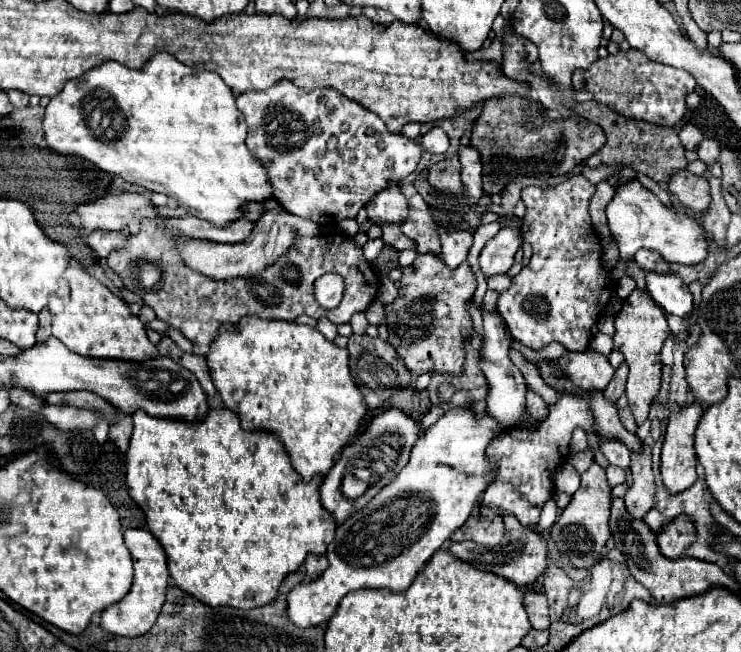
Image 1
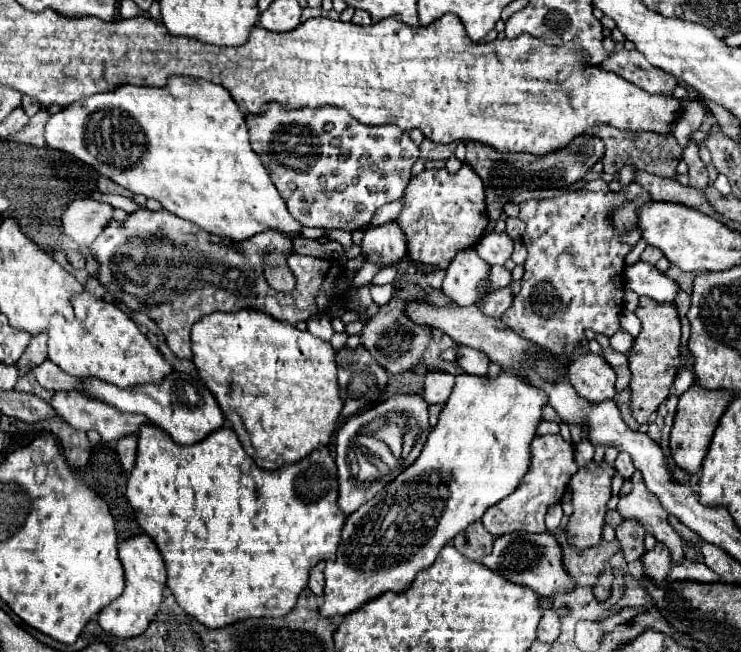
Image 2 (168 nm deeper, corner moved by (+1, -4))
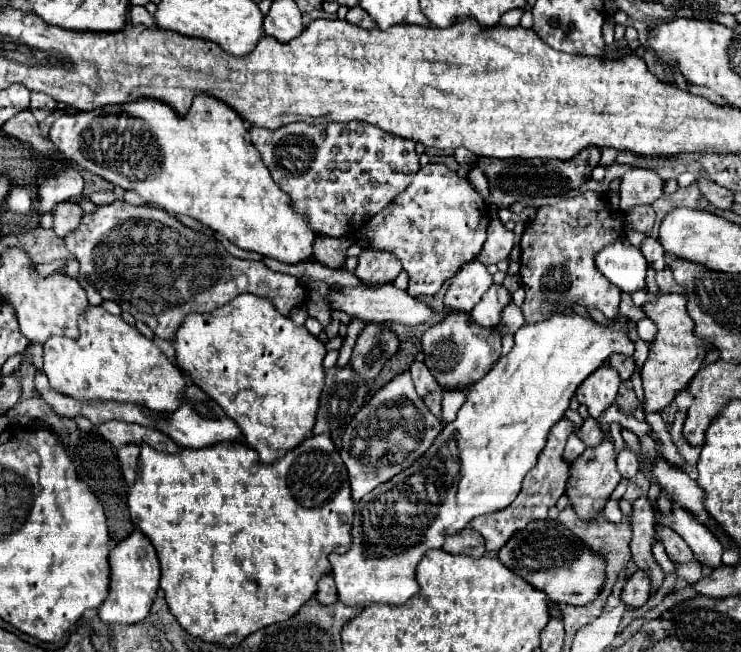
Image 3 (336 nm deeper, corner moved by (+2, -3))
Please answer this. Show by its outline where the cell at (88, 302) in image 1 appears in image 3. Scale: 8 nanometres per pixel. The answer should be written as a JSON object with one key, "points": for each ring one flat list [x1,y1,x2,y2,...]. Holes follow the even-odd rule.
{"points":[[87,306,83,316,79,318,79,338,67,336,51,336,45,348,43,370,55,390,69,394,81,400,117,400,117,402,133,402,145,404,155,412,173,412,177,408,177,398,185,388,185,378,177,366,173,366,165,354,153,344,153,340,145,338,135,326,129,326,121,316,109,314,103,306]]}

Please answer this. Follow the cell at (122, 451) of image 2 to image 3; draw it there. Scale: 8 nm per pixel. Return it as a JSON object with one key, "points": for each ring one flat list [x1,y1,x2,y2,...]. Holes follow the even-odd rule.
{"points":[[125,444,119,448,119,462,121,470,127,482,135,480,135,470,137,470,137,458,139,458,139,446,137,444]]}

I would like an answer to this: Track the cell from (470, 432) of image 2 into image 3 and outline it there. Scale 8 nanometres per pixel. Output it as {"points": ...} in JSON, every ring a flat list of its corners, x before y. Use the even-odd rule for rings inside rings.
{"points":[[555,314,551,316,549,320,545,322,537,322,537,324,525,324,521,326,517,332,515,332,515,346,513,350,507,354,507,356,501,356,493,366,491,370,479,378,477,382,471,382,469,386,463,388,465,392,465,404,459,408,457,412,457,418,449,424,445,424,445,428,441,430,441,434,433,440,431,448,419,458,415,460,407,470,403,470,401,474,397,474,395,478,391,478,389,482,377,486,377,490,371,490,369,494,365,494,365,498,361,498,361,502,355,504,355,518,353,518,353,528,351,528,351,546,345,554,329,554,329,562,331,562,331,570,333,570,333,578,335,578,335,584,337,584,337,596,339,596,339,602,343,602,345,606,369,606,369,604,375,604,375,602,381,602,381,604,405,604,413,594,417,594,417,580,415,580,415,568,419,564,419,560,425,556,425,552,429,548,441,548,443,546,443,540,451,534,457,534,459,530,467,528,467,524,481,516,481,514,489,514,489,512,497,512,505,506,509,506,519,490,521,490,521,484,523,484,523,478,525,474,537,464,537,458,539,458,539,452,543,450,545,446,545,438,551,430,551,426,555,422,559,422,563,418,563,412,569,408,569,400,573,398,577,386,591,374,595,372,611,354,625,354,625,356,631,356,633,354,633,342,629,340,627,336,627,330,625,330,625,322,623,320,617,320,617,324,613,326,601,326,597,324,595,320,589,320,589,318,583,318,579,314]]}

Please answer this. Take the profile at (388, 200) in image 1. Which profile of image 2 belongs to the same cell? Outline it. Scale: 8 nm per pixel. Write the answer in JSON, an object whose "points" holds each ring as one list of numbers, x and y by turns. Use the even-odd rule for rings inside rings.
{"points":[[386,223,376,229,368,229,362,241,362,253,366,261,388,267,396,265,406,257,406,239,398,223]]}

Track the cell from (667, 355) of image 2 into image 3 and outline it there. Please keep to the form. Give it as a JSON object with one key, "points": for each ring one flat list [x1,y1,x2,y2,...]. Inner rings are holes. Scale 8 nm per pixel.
{"points":[[661,294,657,296,657,300,643,304,643,312,657,326,655,340,649,344,649,356,641,370,645,390,645,402,643,402,645,414,661,412,665,406,669,406,675,394,687,388,687,384,697,374,705,358,705,352,709,350,709,342,695,338,693,334,695,322,689,318,685,304,687,300,683,294]]}

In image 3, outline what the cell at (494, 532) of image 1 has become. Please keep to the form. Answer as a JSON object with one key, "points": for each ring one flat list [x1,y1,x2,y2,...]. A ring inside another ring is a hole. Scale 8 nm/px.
{"points":[[465,528,465,530,445,538,443,550,453,552,453,554,471,556,471,558,481,558,487,554,485,538,481,538,481,534,477,534,477,530,473,530,473,528]]}

